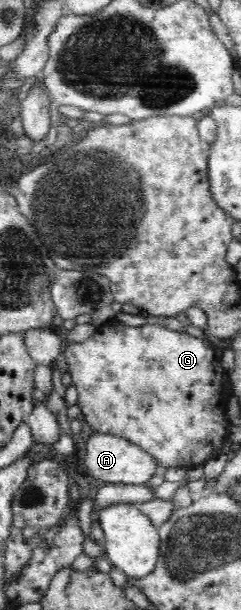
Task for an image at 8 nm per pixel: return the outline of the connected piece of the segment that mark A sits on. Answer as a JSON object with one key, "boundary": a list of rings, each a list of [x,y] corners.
{"boundary":[[[93,433],[86,438],[86,452],[84,452],[84,468],[87,477],[103,484],[120,483],[121,485],[142,484],[147,485],[154,476],[158,465],[154,459],[141,450],[140,447],[108,433]]]}

